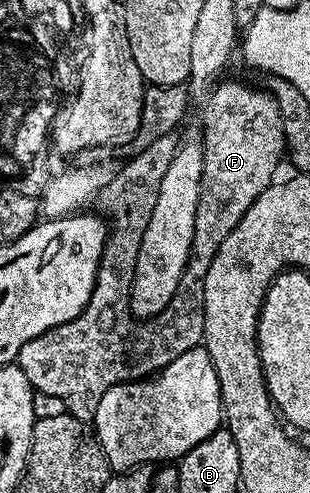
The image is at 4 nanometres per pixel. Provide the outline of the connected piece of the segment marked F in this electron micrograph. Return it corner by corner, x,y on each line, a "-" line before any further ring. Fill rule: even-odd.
227,77
207,96
205,106
207,108
203,111
203,127
201,126
203,180
201,197
197,201
195,236
187,272
183,274
183,280
179,283
175,300
160,315
154,315
152,319
140,321
131,314
131,286
135,280
137,253
145,237
145,225
148,224
149,217
153,217
153,205
157,205
157,189
161,189
161,181
165,178
169,163
173,161
177,150
176,136
169,134
157,137
157,141
153,141
149,149
131,155
130,162
125,164
121,171
116,170
112,174
109,185
105,185
105,189
99,194
97,207
109,224
109,234
107,243
103,246
103,256
99,262
97,281
93,285
89,305
85,305
85,309
73,321
57,325
41,333
41,337
33,337
33,341
21,345
17,366
25,373
32,388
40,396
48,395
49,398
64,403
67,406
64,408
81,420
94,420
97,405
101,405
101,397
105,397
105,393
118,383
146,379
162,371
165,365
177,361
181,353
189,353
189,349
202,344
205,329
203,316
205,273
217,249
221,249
221,241
225,241
225,237
233,233
237,221
245,217
249,205
253,205
253,201
261,197
264,189
271,186
276,178
275,170
279,167
279,158
282,155
284,158
285,148
289,143
289,131
288,128
283,128
283,111
269,92
262,91
251,83
242,83
239,79

